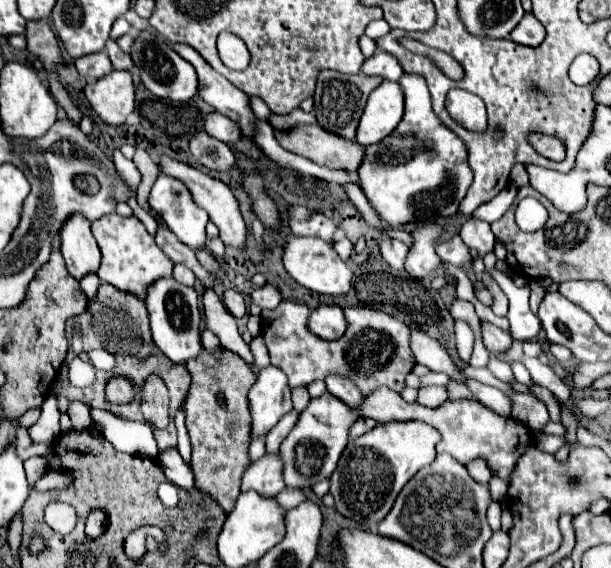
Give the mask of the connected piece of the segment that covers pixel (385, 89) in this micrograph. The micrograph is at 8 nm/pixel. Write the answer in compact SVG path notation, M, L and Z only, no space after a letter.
M381 82L369 96L361 114L355 140L363 146L375 144L389 136L403 118L403 90L401 84Z

